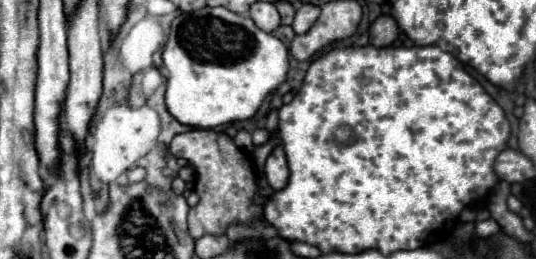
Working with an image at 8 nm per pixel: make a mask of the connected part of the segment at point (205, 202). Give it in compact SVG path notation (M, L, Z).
M190 130L178 134L170 142L170 154L188 160L188 164L196 170L194 190L200 196L200 202L188 212L188 232L194 240L204 234L222 236L230 224L254 224L256 220L266 224L262 218L266 198L258 192L254 168L248 156L232 142L228 134L216 130Z

